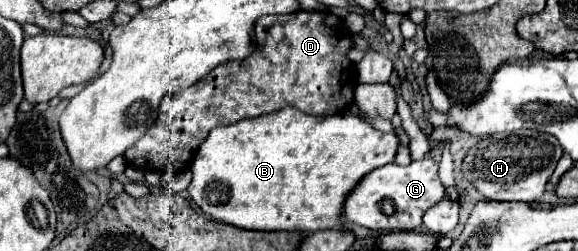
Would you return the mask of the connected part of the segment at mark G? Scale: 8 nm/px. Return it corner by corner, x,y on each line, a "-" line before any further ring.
432,157
412,161
406,167
396,163
382,165
374,173
366,175
366,181
350,193
346,199
344,217
354,225
362,225
374,231
416,231
422,229
424,213
442,201
446,187
438,179
438,163

